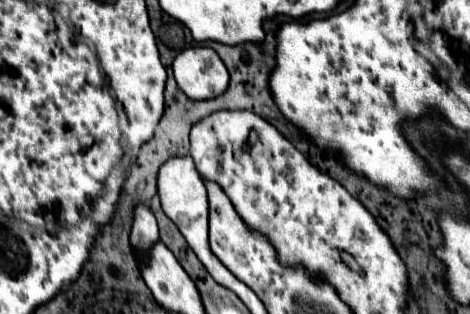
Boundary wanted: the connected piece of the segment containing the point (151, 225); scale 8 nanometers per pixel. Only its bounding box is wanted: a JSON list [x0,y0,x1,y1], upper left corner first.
[131,205,159,257]

